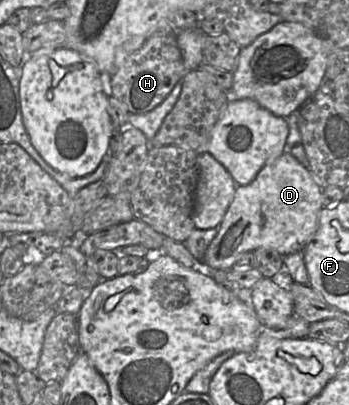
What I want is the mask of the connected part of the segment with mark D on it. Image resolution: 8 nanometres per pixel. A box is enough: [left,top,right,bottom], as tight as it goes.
[203,153,324,270]

